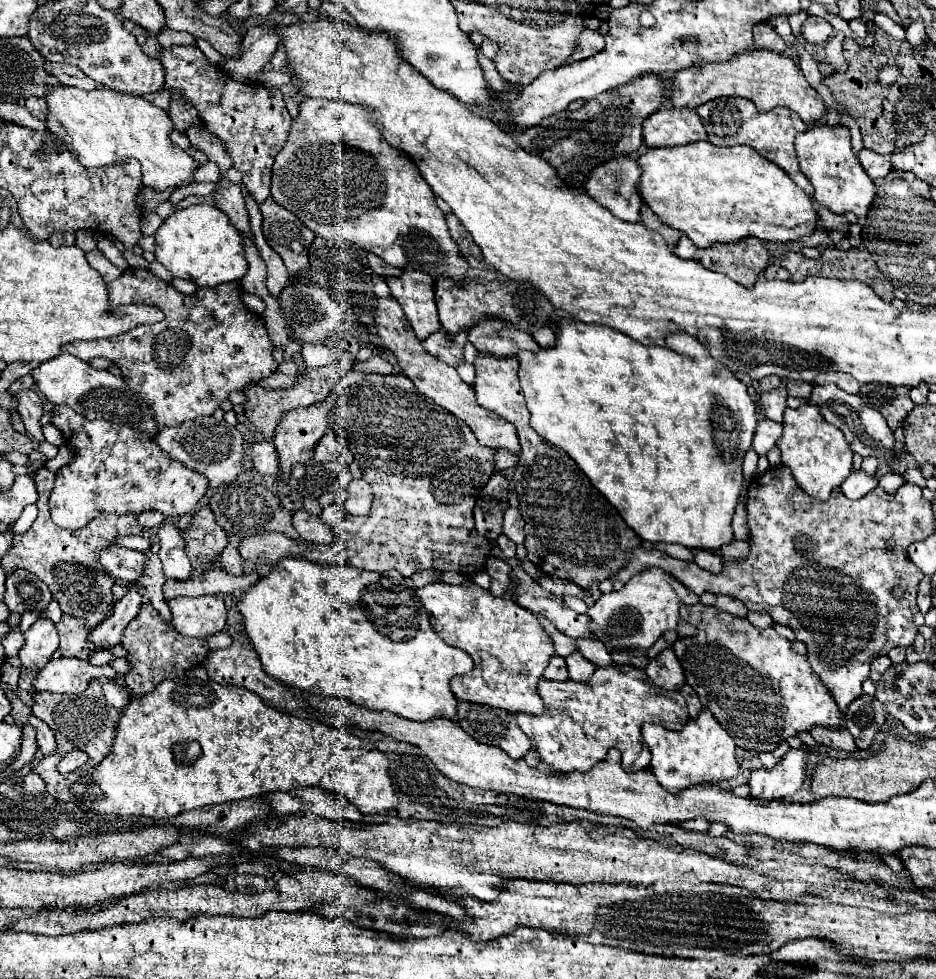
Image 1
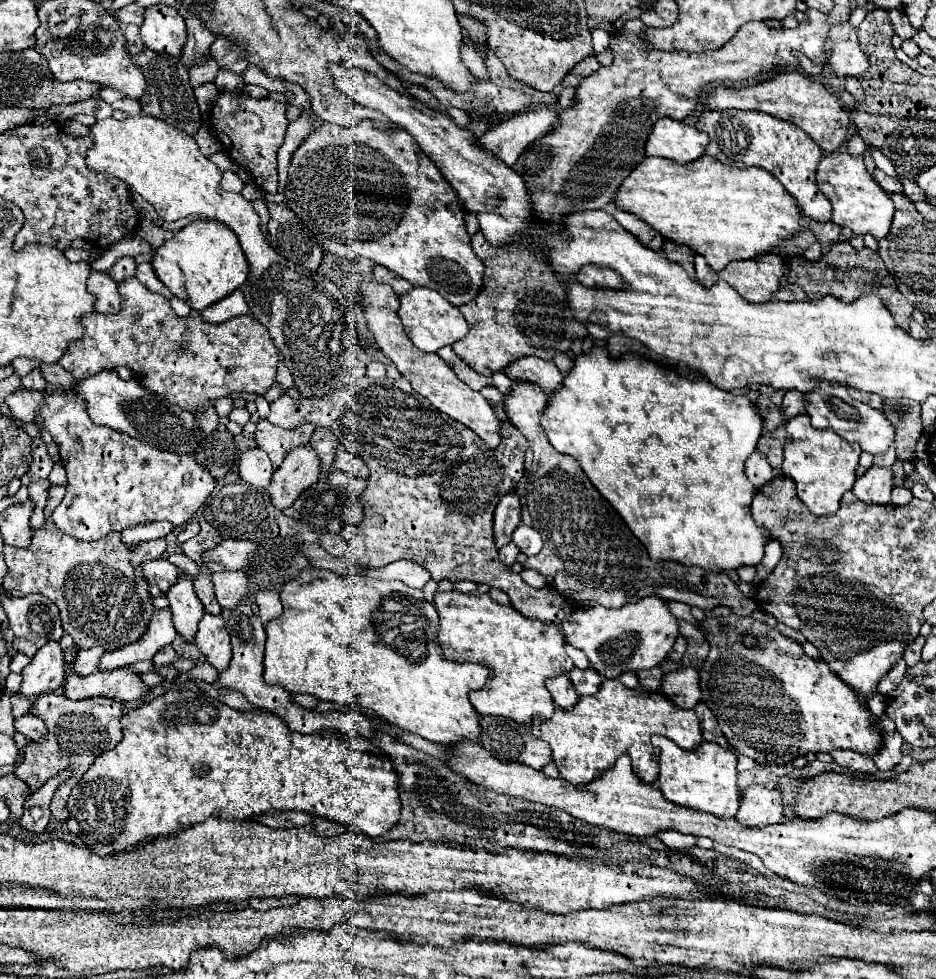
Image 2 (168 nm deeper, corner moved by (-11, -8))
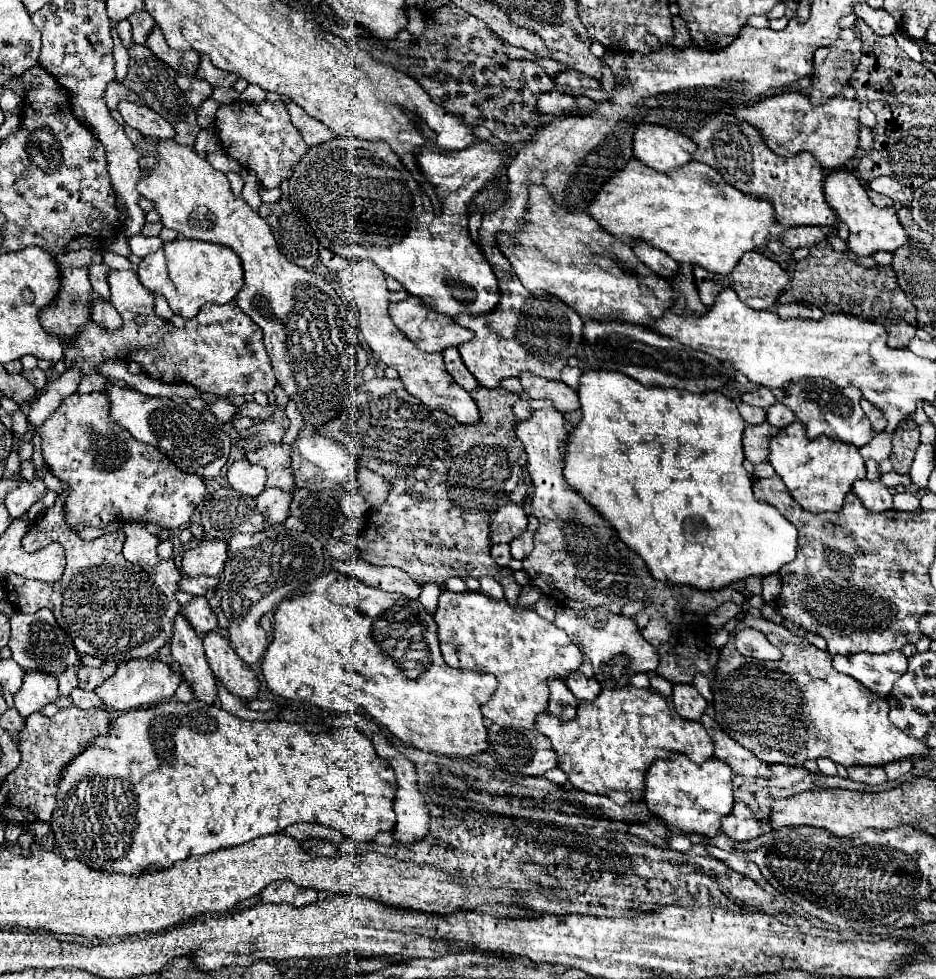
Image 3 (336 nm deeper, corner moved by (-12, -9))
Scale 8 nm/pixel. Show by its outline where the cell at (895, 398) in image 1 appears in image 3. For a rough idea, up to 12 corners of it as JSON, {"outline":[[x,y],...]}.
{"outline":[[914,419],[900,425],[892,439],[890,461],[896,473],[910,473],[920,445]]}

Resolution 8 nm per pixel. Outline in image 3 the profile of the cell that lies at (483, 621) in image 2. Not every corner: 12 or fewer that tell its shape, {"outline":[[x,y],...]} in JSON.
{"outline":[[440,595],[444,661],[492,673],[482,715],[534,727],[582,651],[534,609]]}

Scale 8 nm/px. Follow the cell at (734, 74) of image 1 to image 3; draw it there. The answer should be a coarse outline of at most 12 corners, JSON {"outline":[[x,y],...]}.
{"outline":[[782,93],[750,107],[780,157],[842,169],[858,149],[858,101]]}

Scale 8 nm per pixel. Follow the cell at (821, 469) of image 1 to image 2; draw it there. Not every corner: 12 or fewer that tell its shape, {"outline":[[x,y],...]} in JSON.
{"outline":[[787,422],[783,474],[815,516],[853,488],[861,448]]}

